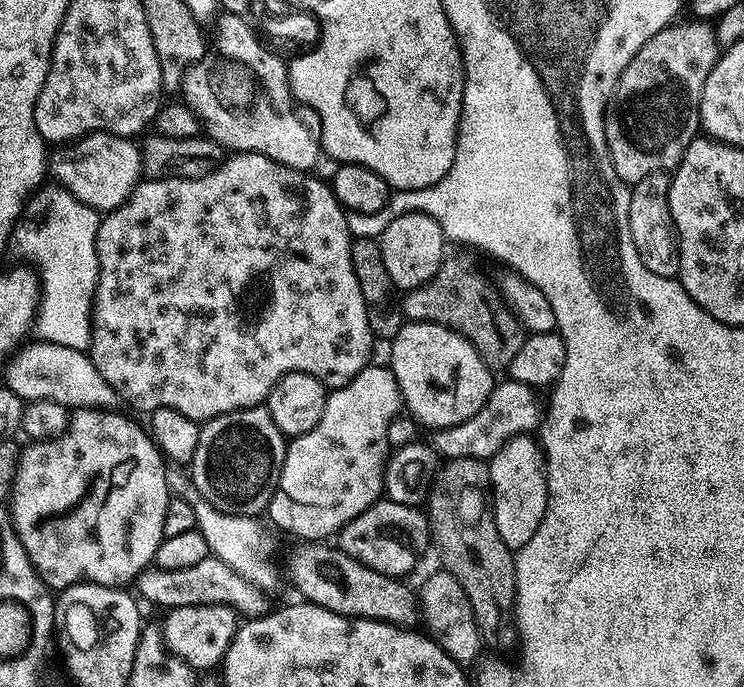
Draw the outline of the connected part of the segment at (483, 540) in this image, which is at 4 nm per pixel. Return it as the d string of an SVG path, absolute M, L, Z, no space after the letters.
M458 458L448 460L436 474L432 484L432 493L426 501L426 515L430 529L430 540L440 551L443 571L449 572L462 586L466 598L472 607L481 633L496 632L504 623L509 623L509 609L516 598L516 558L513 549L502 542L502 534L498 534L498 526L494 522L494 513L490 503L490 485L488 482L488 466L485 461L474 458Z

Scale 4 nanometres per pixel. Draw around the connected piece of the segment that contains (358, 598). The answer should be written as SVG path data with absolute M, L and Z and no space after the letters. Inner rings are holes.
M300 542L288 556L288 576L309 604L317 604L334 614L357 620L381 620L387 624L415 625L418 620L418 596L404 585L403 579L378 574L362 562L347 556L328 542Z

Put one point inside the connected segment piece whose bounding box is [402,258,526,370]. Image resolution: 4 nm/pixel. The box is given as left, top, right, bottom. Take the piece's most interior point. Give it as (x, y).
(459, 297)

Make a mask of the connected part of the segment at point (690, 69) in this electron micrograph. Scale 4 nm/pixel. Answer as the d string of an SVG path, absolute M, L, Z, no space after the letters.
M688 18L685 24L680 23L673 22L658 30L634 54L614 94L614 104L620 113L612 110L605 117L612 161L629 186L642 182L646 174L675 169L684 157L686 146L701 131L700 95L722 48L716 42L716 29L711 23L700 18Z

